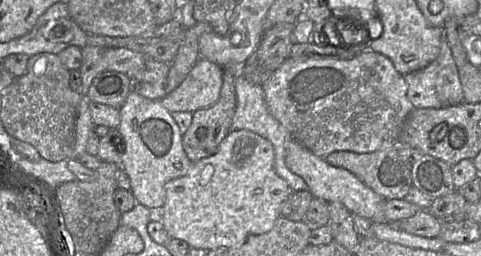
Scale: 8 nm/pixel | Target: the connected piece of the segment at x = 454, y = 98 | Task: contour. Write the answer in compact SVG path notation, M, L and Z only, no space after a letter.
M445 34L437 58L425 68L411 72L404 78L407 84L407 98L414 108L438 109L458 105L464 101L458 70Z

